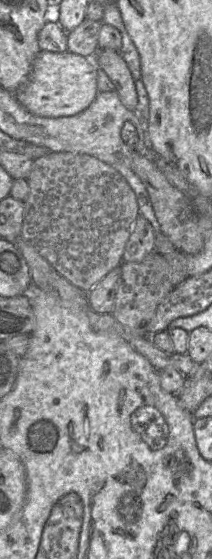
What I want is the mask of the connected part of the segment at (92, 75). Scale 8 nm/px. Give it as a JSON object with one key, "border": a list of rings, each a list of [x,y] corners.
{"border":[[[41,51],[36,57],[26,84],[16,93],[18,102],[30,113],[39,117],[65,117],[76,115],[85,110],[95,99],[97,89],[97,66],[92,61],[94,55],[82,56],[65,52]]]}

